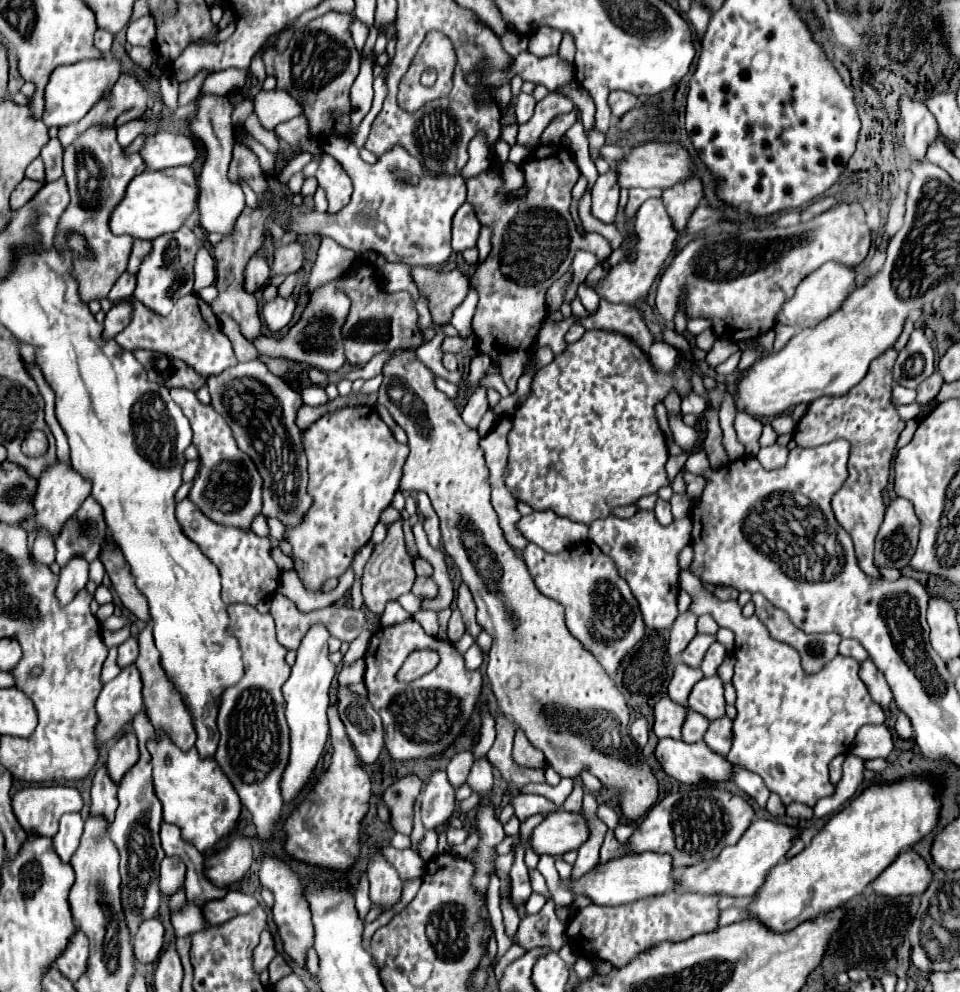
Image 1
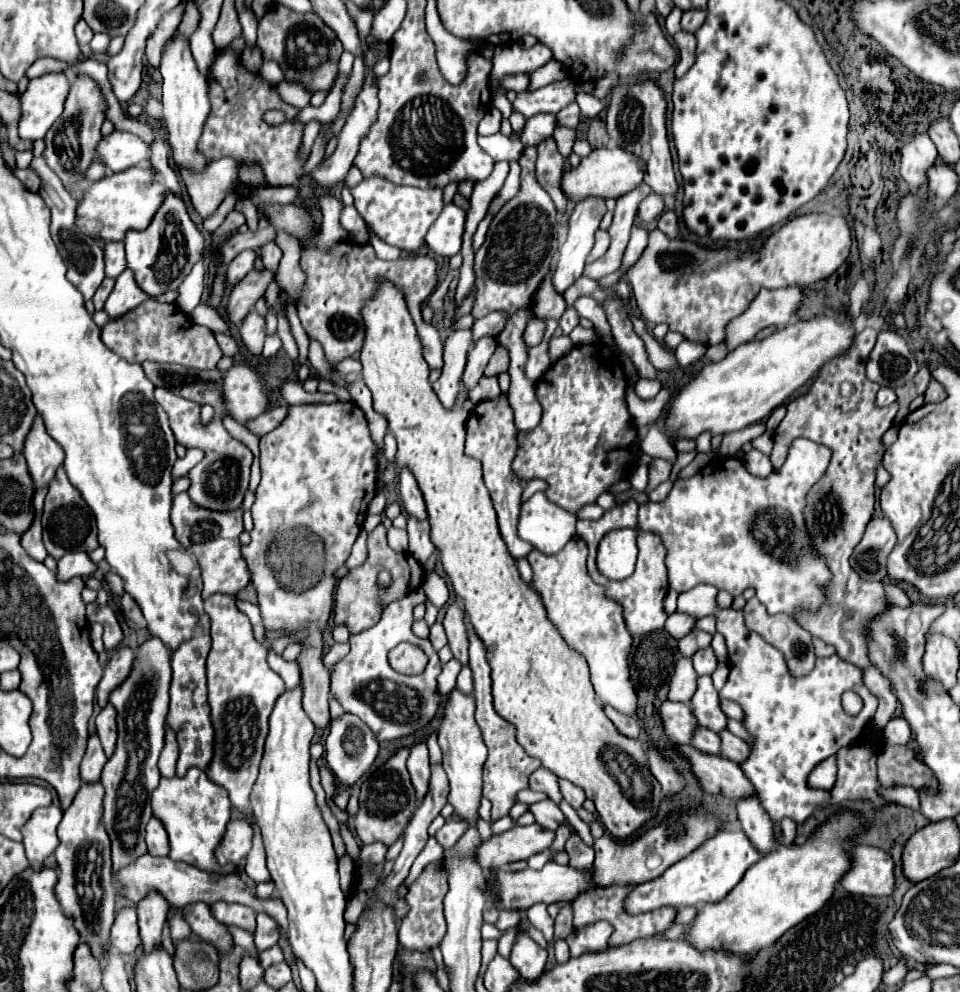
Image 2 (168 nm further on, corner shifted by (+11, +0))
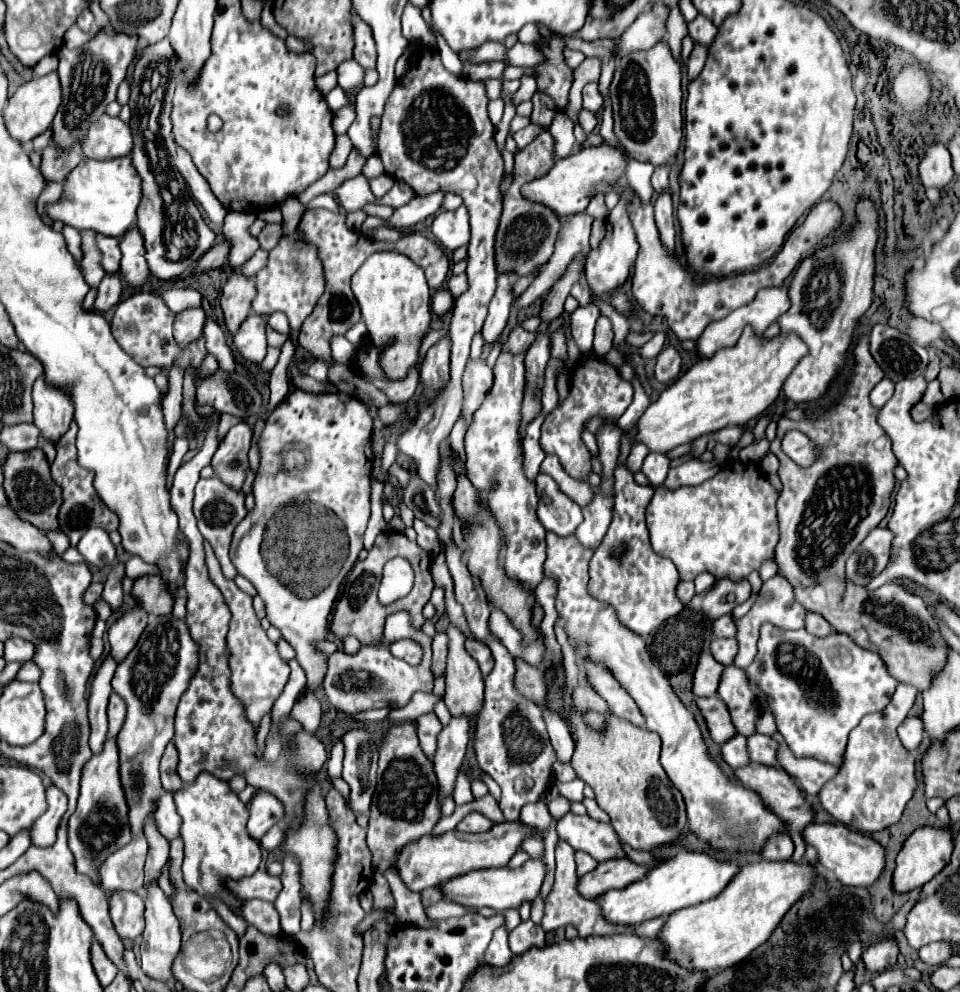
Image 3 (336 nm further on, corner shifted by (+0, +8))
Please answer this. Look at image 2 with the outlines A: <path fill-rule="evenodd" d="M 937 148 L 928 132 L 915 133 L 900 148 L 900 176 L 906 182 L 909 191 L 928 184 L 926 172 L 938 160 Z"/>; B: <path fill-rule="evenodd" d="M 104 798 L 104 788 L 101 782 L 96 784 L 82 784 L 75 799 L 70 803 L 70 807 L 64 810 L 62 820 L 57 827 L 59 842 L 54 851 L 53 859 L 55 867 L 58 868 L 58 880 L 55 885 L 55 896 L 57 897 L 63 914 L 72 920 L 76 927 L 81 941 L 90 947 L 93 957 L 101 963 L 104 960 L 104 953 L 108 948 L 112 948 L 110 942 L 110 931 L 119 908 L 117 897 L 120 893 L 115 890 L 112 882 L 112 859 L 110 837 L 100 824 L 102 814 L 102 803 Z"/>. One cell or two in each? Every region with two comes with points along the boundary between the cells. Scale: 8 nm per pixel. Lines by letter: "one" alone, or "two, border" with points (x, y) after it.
A: one
B: one

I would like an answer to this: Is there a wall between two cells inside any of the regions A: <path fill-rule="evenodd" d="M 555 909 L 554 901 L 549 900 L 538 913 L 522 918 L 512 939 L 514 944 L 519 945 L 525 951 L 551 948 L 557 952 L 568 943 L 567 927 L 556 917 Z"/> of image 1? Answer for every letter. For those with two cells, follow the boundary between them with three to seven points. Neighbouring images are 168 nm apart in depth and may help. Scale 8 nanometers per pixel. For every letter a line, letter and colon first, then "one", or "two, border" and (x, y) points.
A: one

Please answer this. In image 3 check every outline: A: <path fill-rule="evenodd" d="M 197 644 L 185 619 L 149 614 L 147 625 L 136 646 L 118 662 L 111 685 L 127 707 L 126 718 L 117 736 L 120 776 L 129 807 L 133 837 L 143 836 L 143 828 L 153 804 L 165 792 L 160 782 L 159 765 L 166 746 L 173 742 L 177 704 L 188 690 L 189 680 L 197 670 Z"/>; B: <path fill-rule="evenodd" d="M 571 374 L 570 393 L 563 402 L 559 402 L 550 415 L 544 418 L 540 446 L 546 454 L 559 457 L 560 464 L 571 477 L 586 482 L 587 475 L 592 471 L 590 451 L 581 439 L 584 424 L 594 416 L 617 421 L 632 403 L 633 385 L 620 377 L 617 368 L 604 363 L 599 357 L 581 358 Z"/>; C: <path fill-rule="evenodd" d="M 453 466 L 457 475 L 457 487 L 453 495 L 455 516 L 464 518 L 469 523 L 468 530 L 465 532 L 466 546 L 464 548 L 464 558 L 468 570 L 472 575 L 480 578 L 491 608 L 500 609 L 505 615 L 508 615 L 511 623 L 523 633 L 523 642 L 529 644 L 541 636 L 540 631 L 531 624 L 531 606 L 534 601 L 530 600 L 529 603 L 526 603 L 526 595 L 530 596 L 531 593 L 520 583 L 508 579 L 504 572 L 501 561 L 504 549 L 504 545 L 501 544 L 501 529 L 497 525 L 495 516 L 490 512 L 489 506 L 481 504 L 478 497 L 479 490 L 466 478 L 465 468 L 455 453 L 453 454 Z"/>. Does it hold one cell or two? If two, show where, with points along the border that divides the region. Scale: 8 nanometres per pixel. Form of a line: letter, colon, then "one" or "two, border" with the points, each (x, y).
A: one
B: one
C: one

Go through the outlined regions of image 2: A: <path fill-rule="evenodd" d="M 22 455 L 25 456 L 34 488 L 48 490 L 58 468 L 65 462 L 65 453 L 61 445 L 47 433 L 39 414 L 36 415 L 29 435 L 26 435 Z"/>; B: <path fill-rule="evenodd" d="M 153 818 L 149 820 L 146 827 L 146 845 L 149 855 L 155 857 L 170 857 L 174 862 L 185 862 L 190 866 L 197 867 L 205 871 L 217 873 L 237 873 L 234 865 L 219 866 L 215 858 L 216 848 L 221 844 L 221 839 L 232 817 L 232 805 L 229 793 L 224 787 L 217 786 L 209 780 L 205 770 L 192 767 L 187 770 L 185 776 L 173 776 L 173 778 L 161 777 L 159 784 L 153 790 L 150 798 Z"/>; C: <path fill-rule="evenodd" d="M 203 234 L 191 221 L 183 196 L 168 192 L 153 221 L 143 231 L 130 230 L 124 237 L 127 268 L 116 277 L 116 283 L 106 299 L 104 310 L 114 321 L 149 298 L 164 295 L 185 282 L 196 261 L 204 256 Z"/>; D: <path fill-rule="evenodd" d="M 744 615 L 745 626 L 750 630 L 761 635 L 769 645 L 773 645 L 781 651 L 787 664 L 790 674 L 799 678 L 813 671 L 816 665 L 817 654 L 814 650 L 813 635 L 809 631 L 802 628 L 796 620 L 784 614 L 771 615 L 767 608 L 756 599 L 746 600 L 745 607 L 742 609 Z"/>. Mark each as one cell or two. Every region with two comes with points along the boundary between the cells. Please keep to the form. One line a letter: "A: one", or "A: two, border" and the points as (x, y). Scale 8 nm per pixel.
A: one
B: two, border (154, 815), (162, 824), (167, 836), (169, 844), (168, 855)
C: two, border (127, 268), (133, 273), (136, 284), (149, 297)
D: one

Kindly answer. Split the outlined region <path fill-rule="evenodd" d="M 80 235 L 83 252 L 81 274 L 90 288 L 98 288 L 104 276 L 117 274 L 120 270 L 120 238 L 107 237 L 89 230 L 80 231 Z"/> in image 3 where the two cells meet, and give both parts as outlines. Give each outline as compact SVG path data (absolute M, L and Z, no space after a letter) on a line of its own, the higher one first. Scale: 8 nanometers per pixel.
M83 230L80 231L80 235L82 236L81 248L83 252L81 274L83 274L85 283L88 283L90 288L98 288L100 281L107 274L101 267L101 254L95 242L96 232Z
M96 234L96 246L101 254L101 267L106 274L117 274L120 270L122 252L120 250L120 238L107 237Z

